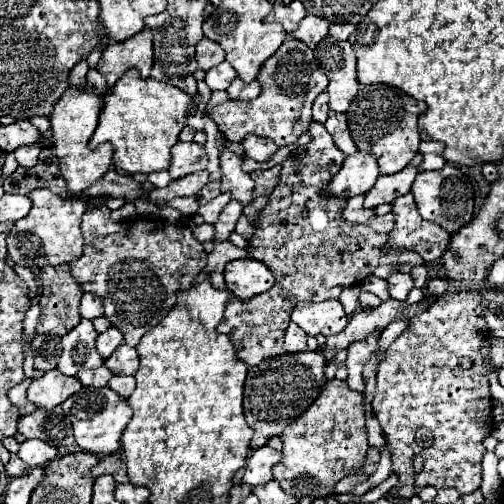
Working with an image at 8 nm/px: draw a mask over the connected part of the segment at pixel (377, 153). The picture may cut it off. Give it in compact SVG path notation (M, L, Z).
M370 84L360 88L358 96L352 100L350 108L346 110L346 116L348 116L348 128L352 140L356 142L358 150L368 152L376 158L380 174L396 174L406 164L410 164L410 160L418 152L420 134L416 120L424 110L426 110L424 102L410 98L398 88Z

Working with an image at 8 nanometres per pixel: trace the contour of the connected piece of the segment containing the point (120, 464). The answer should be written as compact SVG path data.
M114 452L110 456L104 456L94 468L92 468L92 476L98 478L98 476L104 476L104 474L110 474L114 476L114 480L118 484L128 484L128 474L126 474L126 462L122 460L120 452Z

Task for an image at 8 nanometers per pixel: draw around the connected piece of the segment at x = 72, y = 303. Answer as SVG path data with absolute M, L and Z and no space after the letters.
M44 266L40 268L42 314L36 324L38 334L68 334L80 320L80 298L84 290L70 274L70 266Z

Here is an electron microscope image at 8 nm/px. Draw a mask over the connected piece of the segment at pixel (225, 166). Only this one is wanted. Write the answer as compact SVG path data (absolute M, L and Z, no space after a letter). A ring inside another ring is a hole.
M226 148L220 154L220 168L222 168L222 192L230 192L232 200L238 200L242 206L248 206L254 196L254 180L250 174L242 172L242 158Z

